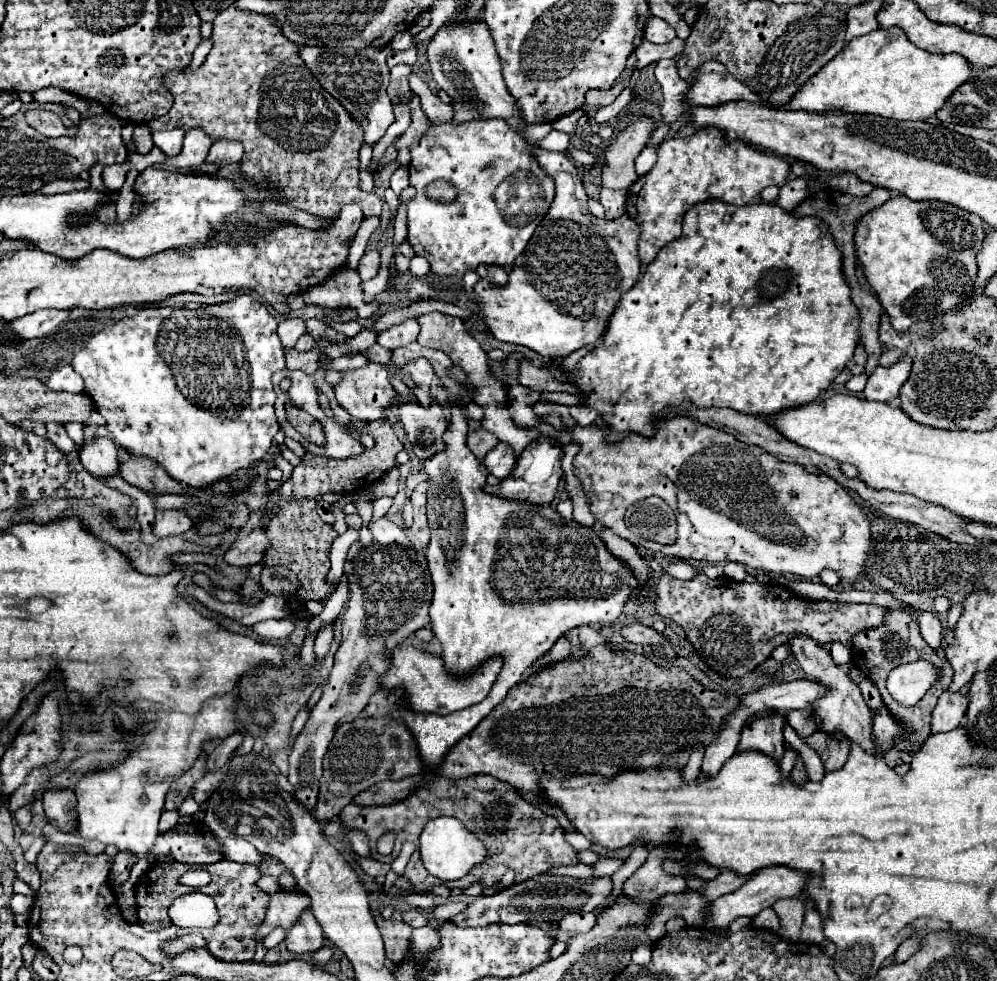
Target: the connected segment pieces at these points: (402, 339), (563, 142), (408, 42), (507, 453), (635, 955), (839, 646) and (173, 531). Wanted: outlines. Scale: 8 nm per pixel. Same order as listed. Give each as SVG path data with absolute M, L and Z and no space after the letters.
M406 318L402 324L392 326L377 335L377 343L394 350L396 346L406 346L416 342L418 338L418 322L416 318Z
M552 130L546 138L540 140L540 146L544 150L568 150L568 144L570 144L570 136L558 130Z
M408 30L398 32L392 41L390 42L390 46L395 51L401 51L409 49L414 45L414 36L412 36Z
M500 442L494 450L490 450L484 458L484 466L494 474L498 480L504 480L516 464L516 456L512 454L512 448L504 442Z
M638 942L632 950L632 962L636 962L636 964L648 964L650 956L652 956L652 944Z
M836 642L836 644L832 644L832 648L830 648L830 654L832 654L832 658L834 658L834 662L836 664L846 664L846 662L850 662L850 646L844 646L842 642Z
M156 510L156 522L154 522L154 536L176 536L184 534L192 528L192 520L188 520L188 514L184 510Z

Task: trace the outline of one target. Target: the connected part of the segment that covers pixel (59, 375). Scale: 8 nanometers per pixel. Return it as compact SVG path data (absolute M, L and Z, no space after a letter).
M64 366L64 368L58 368L50 378L48 378L48 388L52 391L66 391L66 392L84 392L84 382L82 378L72 372L70 366Z

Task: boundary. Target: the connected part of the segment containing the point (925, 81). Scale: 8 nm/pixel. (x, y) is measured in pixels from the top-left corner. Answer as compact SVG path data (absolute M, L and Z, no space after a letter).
M878 28L848 42L788 106L780 108L806 112L842 110L894 120L928 120L944 106L956 86L964 84L970 76L972 70L960 54L930 54L916 48L900 28Z

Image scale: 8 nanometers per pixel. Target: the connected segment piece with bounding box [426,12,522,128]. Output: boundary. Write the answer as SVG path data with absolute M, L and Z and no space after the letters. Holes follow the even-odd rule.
M456 12L446 20L444 26L438 28L426 48L430 70L434 74L434 80L438 82L438 88L446 90L452 98L454 120L468 122L478 118L504 118L510 126L518 128L518 124L522 124L520 108L506 90L500 70L500 58L484 20L456 24L454 16ZM458 88L474 88L468 90L468 96L464 96L466 100L462 100L462 104L458 104Z

